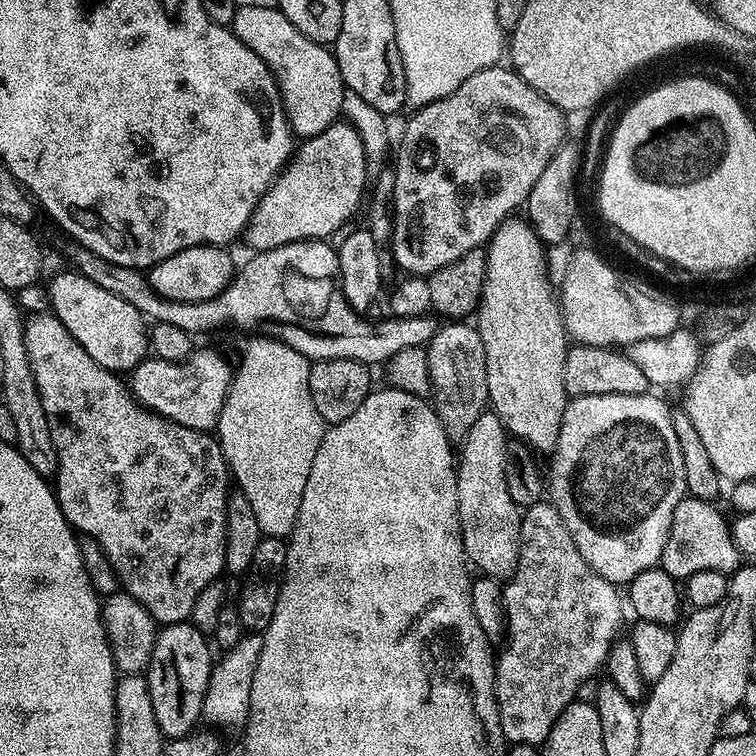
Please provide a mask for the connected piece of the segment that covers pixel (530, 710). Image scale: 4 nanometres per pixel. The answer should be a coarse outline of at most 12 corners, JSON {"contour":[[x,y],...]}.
{"contour":[[550,502],[520,517],[496,701],[543,745],[618,638],[617,585]]}

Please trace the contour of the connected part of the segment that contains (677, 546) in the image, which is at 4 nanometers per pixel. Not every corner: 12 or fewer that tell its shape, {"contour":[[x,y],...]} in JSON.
{"contour":[[711,500],[674,506],[660,564],[678,582],[728,574],[729,521]]}

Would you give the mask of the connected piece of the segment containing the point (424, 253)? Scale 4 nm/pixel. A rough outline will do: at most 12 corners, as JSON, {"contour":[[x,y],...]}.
{"contour":[[508,66],[411,113],[396,267],[484,248],[562,147]]}

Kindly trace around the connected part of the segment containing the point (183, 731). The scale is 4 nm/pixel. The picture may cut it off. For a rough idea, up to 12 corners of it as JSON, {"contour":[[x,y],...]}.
{"contour":[[191,624],[156,632],[146,669],[165,738],[202,720],[214,655]]}

